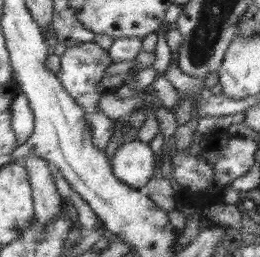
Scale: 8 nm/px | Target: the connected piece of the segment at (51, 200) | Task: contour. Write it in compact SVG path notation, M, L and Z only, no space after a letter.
M28 152L22 165L28 171L28 179L32 187L34 217L48 224L50 220L58 218L63 200L52 179L48 160L44 160L36 152Z

